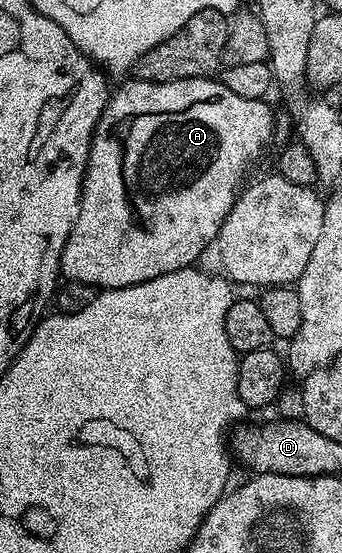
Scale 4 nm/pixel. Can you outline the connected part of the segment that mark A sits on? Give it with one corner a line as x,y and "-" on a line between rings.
189,78
188,80
172,80
171,82
139,82
129,80
122,87
111,93
108,104
96,124
93,136
90,137
90,151
86,175
82,181
82,199
78,205
78,215
74,221
72,232
64,244
60,274
65,281
92,284
102,290
128,288
141,282
152,280
156,276
164,276
168,272
184,270
195,265
194,262
206,249
211,249
217,239
220,228
234,206
234,200
243,185
242,177
246,169
262,154
262,149
276,134
276,117
270,111
269,101
257,98
244,100
244,96
236,96
236,92
228,92
221,80
209,78

